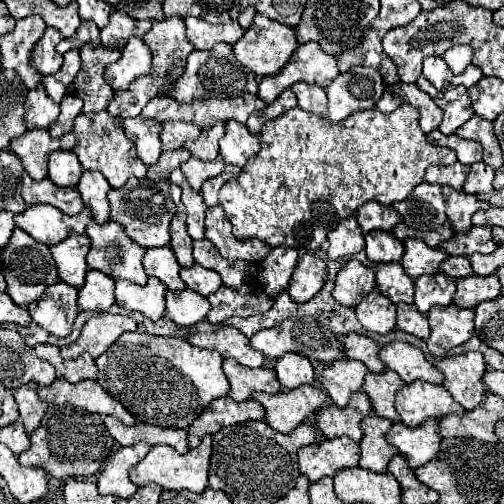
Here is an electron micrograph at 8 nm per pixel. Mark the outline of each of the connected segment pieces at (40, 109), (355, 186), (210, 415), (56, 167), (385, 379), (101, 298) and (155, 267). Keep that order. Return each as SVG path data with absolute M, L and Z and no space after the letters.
M38 86L34 90L28 92L28 98L26 98L26 114L24 114L24 122L26 122L26 128L28 130L34 130L34 128L48 128L60 114L60 106L54 104L48 96L46 96L46 90L44 86Z
M404 104L390 114L382 114L378 108L356 112L356 116L350 116L340 124L332 124L326 116L294 108L264 124L260 140L260 152L248 160L238 178L220 188L218 198L238 240L258 238L272 248L290 246L296 250L318 250L326 240L326 232L340 220L354 216L362 204L376 200L378 204L392 206L394 202L410 196L412 188L424 180L428 166L452 166L458 160L452 150L428 144L420 130L420 112L416 112L410 104Z
M230 396L218 398L188 428L188 444L190 448L196 448L206 434L214 434L220 428L248 420L264 420L262 404L254 400L246 400L238 404Z
M68 150L52 152L50 162L48 162L48 178L56 186L60 186L60 188L76 188L82 174L84 174L84 168L78 162L74 152L68 152Z
M386 370L382 374L368 372L364 380L364 392L370 396L376 416L390 418L392 422L400 422L400 416L394 408L396 392L400 388L404 388L404 380L400 380L400 376L396 376L392 370Z
M88 270L86 284L78 290L78 308L106 312L114 304L114 280L98 270Z
M162 246L162 248L148 248L144 254L144 268L148 276L158 278L162 284L166 284L170 290L178 292L184 290L186 284L180 278L180 264L172 252L170 246Z

